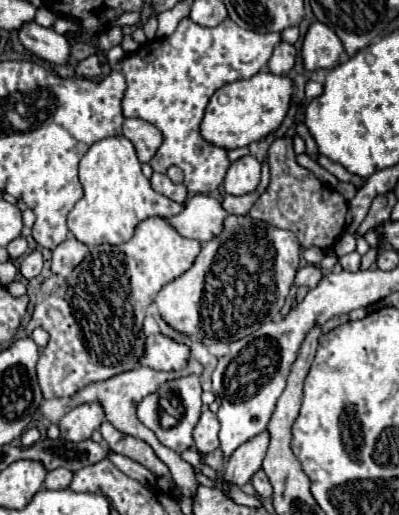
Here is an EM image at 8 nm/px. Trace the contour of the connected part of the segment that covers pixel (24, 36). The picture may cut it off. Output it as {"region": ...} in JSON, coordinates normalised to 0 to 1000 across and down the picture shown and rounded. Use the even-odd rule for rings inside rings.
{"region":[[[88,41],[58,45],[43,64],[48,64],[48,80],[58,83],[58,91],[88,103],[93,111],[138,126],[168,122],[178,91],[158,68],[138,64],[133,56],[103,52]]]}

